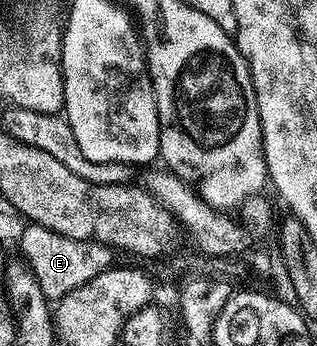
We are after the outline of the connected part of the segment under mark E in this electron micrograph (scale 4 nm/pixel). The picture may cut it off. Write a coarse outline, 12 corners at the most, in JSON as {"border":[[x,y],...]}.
{"border":[[43,224],[20,255],[49,302],[114,267],[114,249]]}

